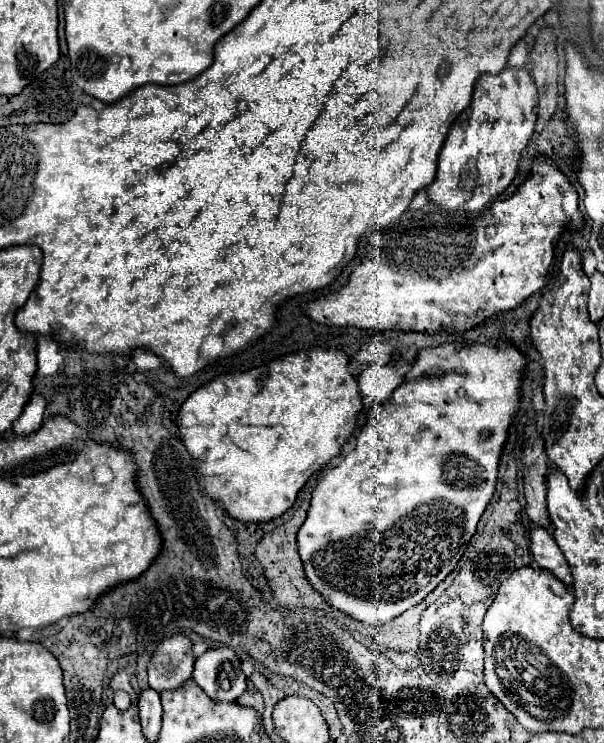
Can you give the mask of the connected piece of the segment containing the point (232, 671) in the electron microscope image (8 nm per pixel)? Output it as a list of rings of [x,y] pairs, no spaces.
[[[213,648],[201,654],[195,662],[193,680],[219,702],[233,702],[247,688],[247,676],[233,648]]]

